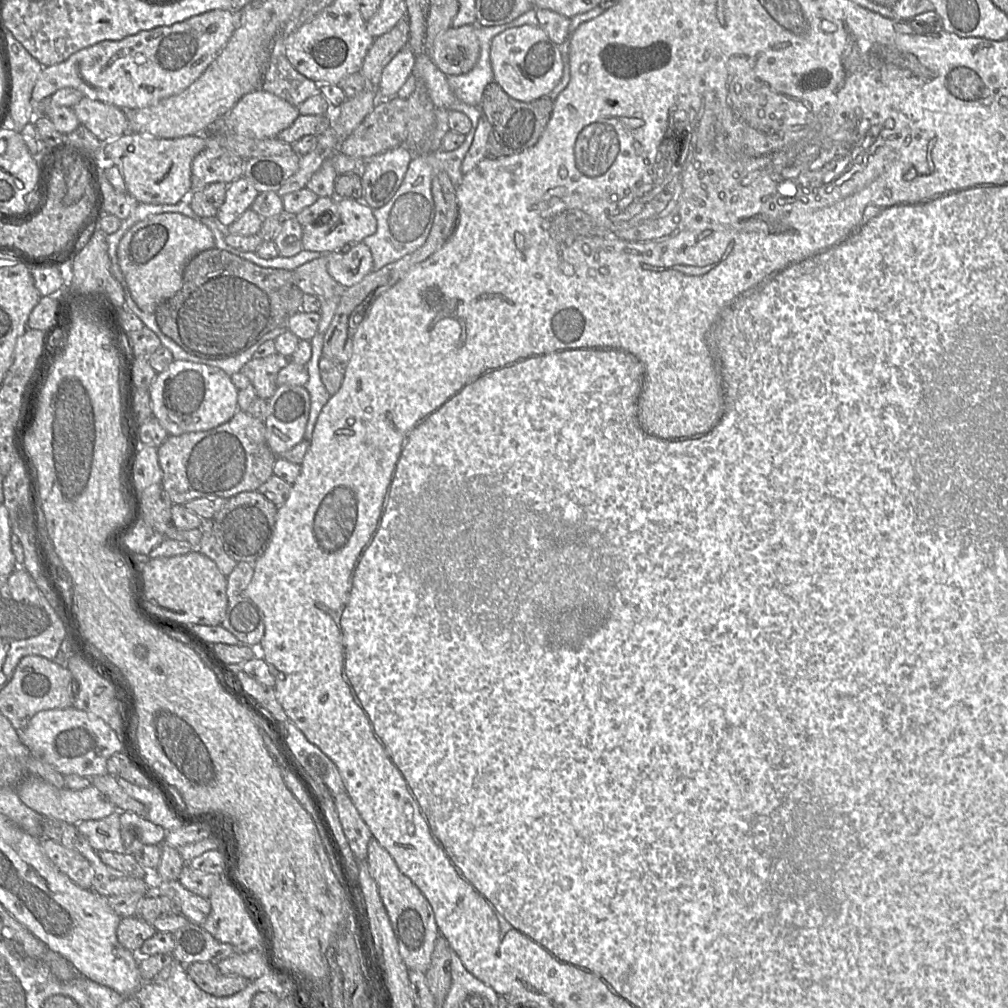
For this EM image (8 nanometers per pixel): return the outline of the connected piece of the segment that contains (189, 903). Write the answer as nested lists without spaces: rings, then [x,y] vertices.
[[[149,874],[149,893],[155,892],[171,899],[177,910],[189,921],[202,925],[211,911],[208,898],[199,896],[186,889],[178,880],[165,880]]]

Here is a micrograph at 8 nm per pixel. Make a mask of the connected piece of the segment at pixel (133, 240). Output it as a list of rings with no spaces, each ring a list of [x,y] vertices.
[[[167,212],[149,216],[133,225],[121,238],[118,244],[117,257],[137,306],[146,313],[155,313],[156,308],[161,303],[173,297],[181,289],[184,269],[189,261],[200,252],[214,247],[213,234],[206,225],[183,214]]]

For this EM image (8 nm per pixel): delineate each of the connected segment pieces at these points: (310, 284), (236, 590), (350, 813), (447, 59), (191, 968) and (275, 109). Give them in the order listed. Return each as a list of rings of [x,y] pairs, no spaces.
[[[326,256],[306,262],[292,271],[293,286],[320,301],[318,332],[325,334],[346,288],[327,271]]]
[[[238,562],[227,576],[227,610],[221,625],[230,631],[241,644],[253,646],[261,643],[264,636],[264,616],[258,605],[246,595],[246,588],[252,580],[254,566],[248,562]]]
[[[344,792],[334,797],[340,822],[351,850],[357,861],[367,859],[372,833],[361,817],[349,794]]]
[[[474,25],[449,27],[437,35],[431,60],[446,76],[469,72],[478,61],[480,45]]]
[[[193,962],[185,965],[188,976],[204,992],[216,997],[231,996],[242,991],[249,980],[238,975],[222,974],[216,964]]]
[[[256,89],[239,99],[227,114],[227,131],[254,139],[277,138],[299,116],[298,108]]]

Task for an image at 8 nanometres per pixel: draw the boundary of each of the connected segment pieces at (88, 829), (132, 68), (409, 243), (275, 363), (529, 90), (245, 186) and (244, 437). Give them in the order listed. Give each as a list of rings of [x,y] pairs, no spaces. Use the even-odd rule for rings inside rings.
[[[115,810],[109,816],[99,820],[84,820],[76,824],[77,829],[88,840],[89,844],[96,851],[111,851],[124,853],[124,845],[121,839],[120,832],[120,814],[125,811]]]
[[[216,9],[171,26],[141,31],[119,41],[99,42],[79,50],[61,63],[43,67],[32,91],[32,100],[34,104],[45,102],[57,90],[70,87],[79,90],[87,98],[114,105],[125,111],[147,108],[186,90],[216,59],[236,28],[237,15]]]
[[[435,107],[435,128],[431,136],[431,151],[412,157],[403,181],[394,196],[384,206],[373,210],[377,222],[376,232],[362,241],[371,250],[373,270],[379,270],[385,265],[399,260],[425,243],[435,215],[431,182],[436,173],[445,171],[456,188],[462,183],[461,165],[473,141],[474,131],[469,131],[464,142],[457,149],[453,151],[442,150],[442,139],[449,131],[449,112],[449,110]]]
[[[279,354],[264,358],[252,358],[241,369],[253,384],[259,398],[269,400],[277,389],[276,378],[279,371],[284,368],[290,360]]]
[[[538,25],[509,28],[496,35],[490,45],[490,62],[494,81],[513,99],[531,102],[548,95],[563,73],[559,46]]]
[[[242,176],[228,185],[223,204],[219,208],[215,219],[224,227],[236,221],[252,203],[259,192]]]
[[[240,409],[229,421],[216,428],[179,436],[169,435],[158,447],[157,452],[163,471],[162,487],[172,503],[180,505],[197,498],[229,499],[241,492],[256,491],[273,475],[273,466],[278,457],[267,443],[264,421]]]

